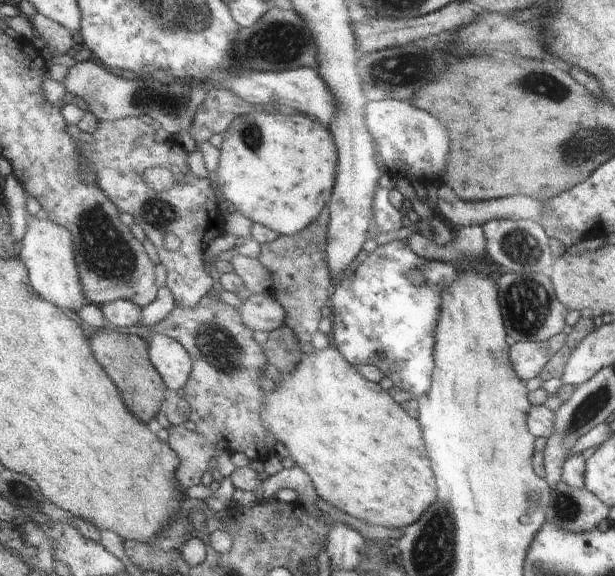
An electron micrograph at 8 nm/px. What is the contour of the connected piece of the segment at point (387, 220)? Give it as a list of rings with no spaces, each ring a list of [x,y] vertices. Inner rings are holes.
[[[387,172],[380,177],[374,194],[374,221],[373,226],[384,229],[400,228],[401,225],[401,208],[392,205],[389,195],[394,188],[395,178]]]

